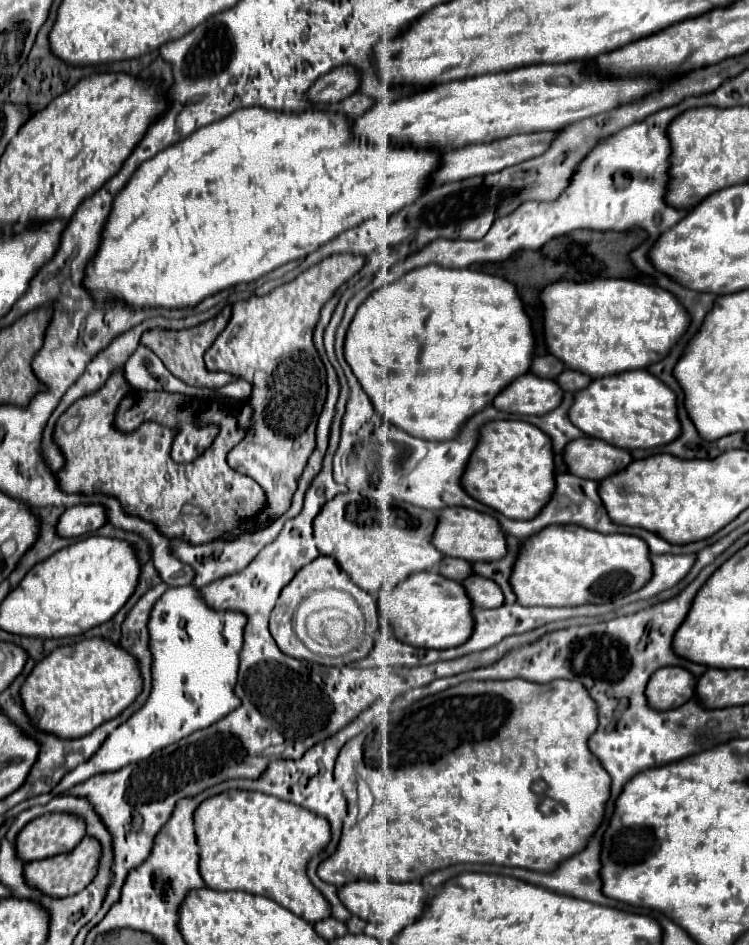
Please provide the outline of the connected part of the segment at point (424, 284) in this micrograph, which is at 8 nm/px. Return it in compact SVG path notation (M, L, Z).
M426 265L420 267L416 271L410 271L406 275L402 275L398 281L384 285L380 289L376 289L374 293L370 293L362 305L358 307L348 331L346 331L346 339L344 339L344 359L350 365L352 373L356 375L358 383L362 385L364 393L370 397L370 401L374 403L376 411L392 425L396 425L398 429L406 431L412 437L418 439L428 439L428 441L442 441L442 439L452 439L454 435L458 435L458 427L470 417L474 415L474 411L480 411L482 407L490 405L492 399L508 385L512 383L518 375L526 373L530 367L530 359L532 359L532 349L534 349L534 337L532 337L532 329L530 329L530 319L524 313L522 301L514 289L512 283L508 283L502 277L496 277L478 270L470 268L449 269L446 267L438 267L438 265Z

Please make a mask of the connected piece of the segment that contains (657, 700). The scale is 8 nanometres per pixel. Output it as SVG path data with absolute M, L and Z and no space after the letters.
M682 667L658 669L644 691L652 709L676 709L694 697L696 677Z

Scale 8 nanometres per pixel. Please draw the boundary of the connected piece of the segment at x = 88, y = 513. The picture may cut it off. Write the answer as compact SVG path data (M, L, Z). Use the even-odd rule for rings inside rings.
M78 505L66 509L58 523L56 523L56 535L58 537L80 537L84 533L96 531L106 523L106 515L102 515L102 509L98 505Z

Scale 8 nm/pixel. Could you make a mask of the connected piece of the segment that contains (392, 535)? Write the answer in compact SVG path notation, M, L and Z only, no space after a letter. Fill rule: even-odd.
M346 491L324 503L312 527L320 555L334 557L348 573L350 581L370 595L376 595L384 585L398 585L400 579L406 579L412 573L434 571L442 557L430 543L430 535L436 527L436 513L404 501L392 509L378 505L360 493Z

